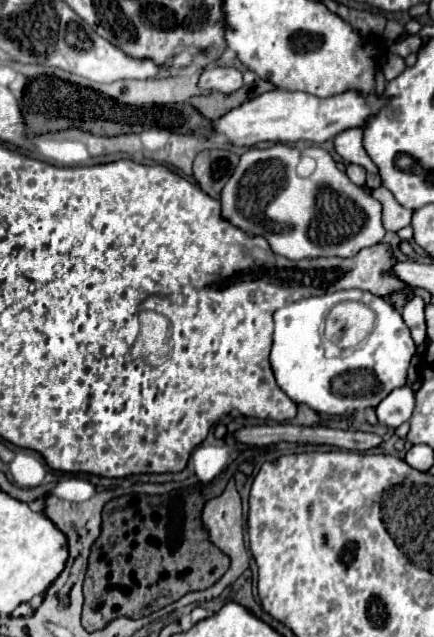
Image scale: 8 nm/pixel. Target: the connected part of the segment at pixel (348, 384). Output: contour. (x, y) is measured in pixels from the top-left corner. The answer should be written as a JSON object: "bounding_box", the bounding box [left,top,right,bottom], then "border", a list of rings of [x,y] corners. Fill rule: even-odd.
{"bounding_box":[270,289,416,415],"border":[[[360,289],[336,291],[320,297],[300,299],[274,313],[274,343],[270,365],[278,387],[294,401],[304,403],[322,415],[352,415],[366,407],[378,407],[394,389],[406,385],[408,367],[416,355],[416,345],[400,311],[386,297],[376,297]],[[340,301],[360,301],[374,313],[372,333],[356,347],[340,349],[326,339],[326,317]]]}

